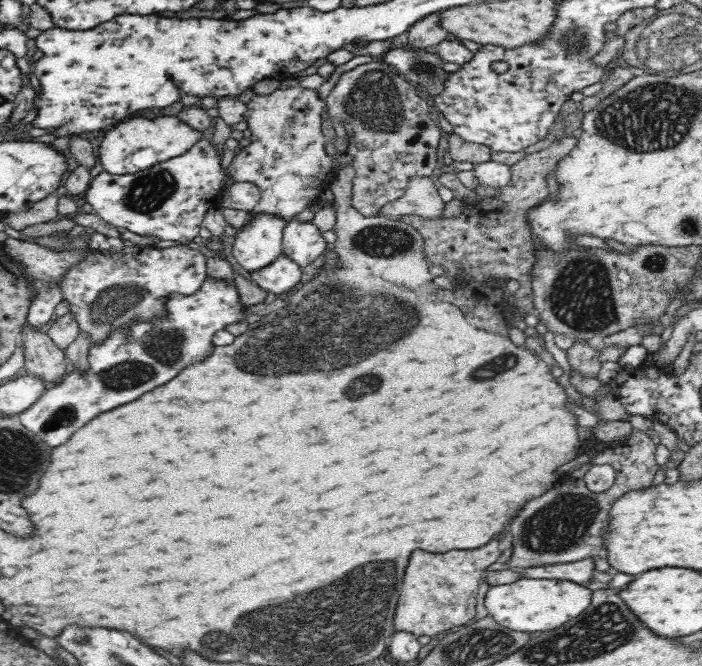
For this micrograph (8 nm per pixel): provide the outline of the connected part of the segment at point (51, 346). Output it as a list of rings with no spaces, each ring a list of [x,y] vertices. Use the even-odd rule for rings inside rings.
[[[26,324],[21,332],[21,344],[25,358],[23,367],[28,375],[40,378],[45,384],[62,382],[70,364],[65,352],[56,346],[45,330],[35,330]]]

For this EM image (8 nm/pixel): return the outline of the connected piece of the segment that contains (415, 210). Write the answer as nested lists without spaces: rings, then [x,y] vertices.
[[[413,176],[407,182],[407,190],[401,196],[400,200],[388,202],[380,208],[380,216],[386,217],[404,217],[406,215],[416,215],[424,217],[426,222],[428,220],[434,220],[442,217],[442,211],[444,210],[445,203],[442,201],[440,195],[438,195],[438,188],[434,185],[432,179],[429,176]]]

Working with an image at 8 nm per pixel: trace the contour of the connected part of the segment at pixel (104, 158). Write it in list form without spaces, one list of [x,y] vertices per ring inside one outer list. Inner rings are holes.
[[[136,116],[118,122],[105,132],[99,144],[97,161],[110,174],[136,174],[140,170],[152,168],[160,162],[166,162],[170,158],[188,152],[202,138],[204,138],[202,132],[190,128],[178,119],[178,116],[176,118],[164,116],[155,120]]]

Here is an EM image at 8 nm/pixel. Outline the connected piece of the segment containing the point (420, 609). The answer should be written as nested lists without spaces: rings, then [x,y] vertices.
[[[496,538],[478,550],[450,550],[446,554],[414,550],[400,590],[394,632],[406,631],[417,637],[426,635],[436,639],[457,626],[472,622],[476,616],[480,578],[488,566],[498,562],[500,554],[502,550]]]

